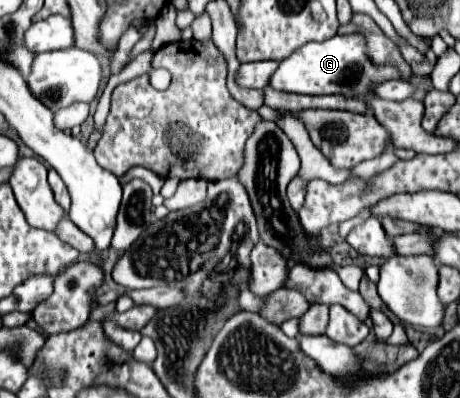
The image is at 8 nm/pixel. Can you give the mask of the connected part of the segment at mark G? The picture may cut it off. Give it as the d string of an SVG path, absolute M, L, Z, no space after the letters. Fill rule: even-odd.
M335 35L327 41L311 41L303 47L295 49L287 59L283 59L277 71L271 75L269 85L277 91L289 93L305 93L305 95L333 95L345 93L347 97L361 99L371 91L373 83L381 83L387 79L401 79L395 67L383 65L377 67L365 55L365 43L361 35Z

